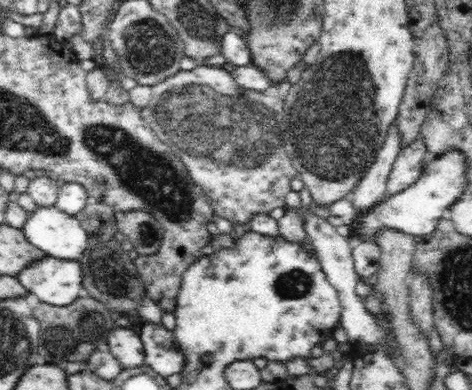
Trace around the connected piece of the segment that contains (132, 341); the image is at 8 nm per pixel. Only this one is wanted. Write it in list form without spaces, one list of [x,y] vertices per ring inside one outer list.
[[[115,328],[106,337],[108,350],[125,369],[146,366],[146,356],[141,336],[127,328]]]

